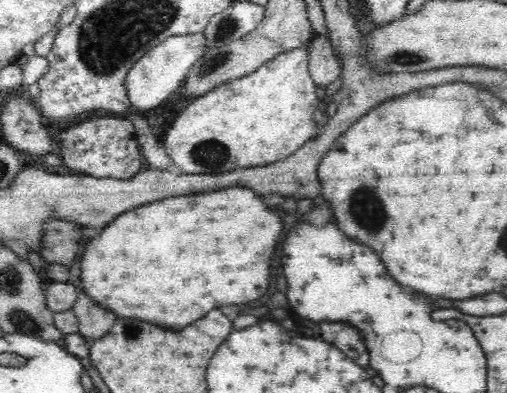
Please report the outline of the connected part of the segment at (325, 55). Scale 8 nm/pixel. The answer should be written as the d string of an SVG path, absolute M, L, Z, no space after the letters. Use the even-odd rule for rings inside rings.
M314 34L313 38L306 44L310 49L309 70L316 86L326 89L341 75L341 64L336 54L333 53L333 46L327 37Z

